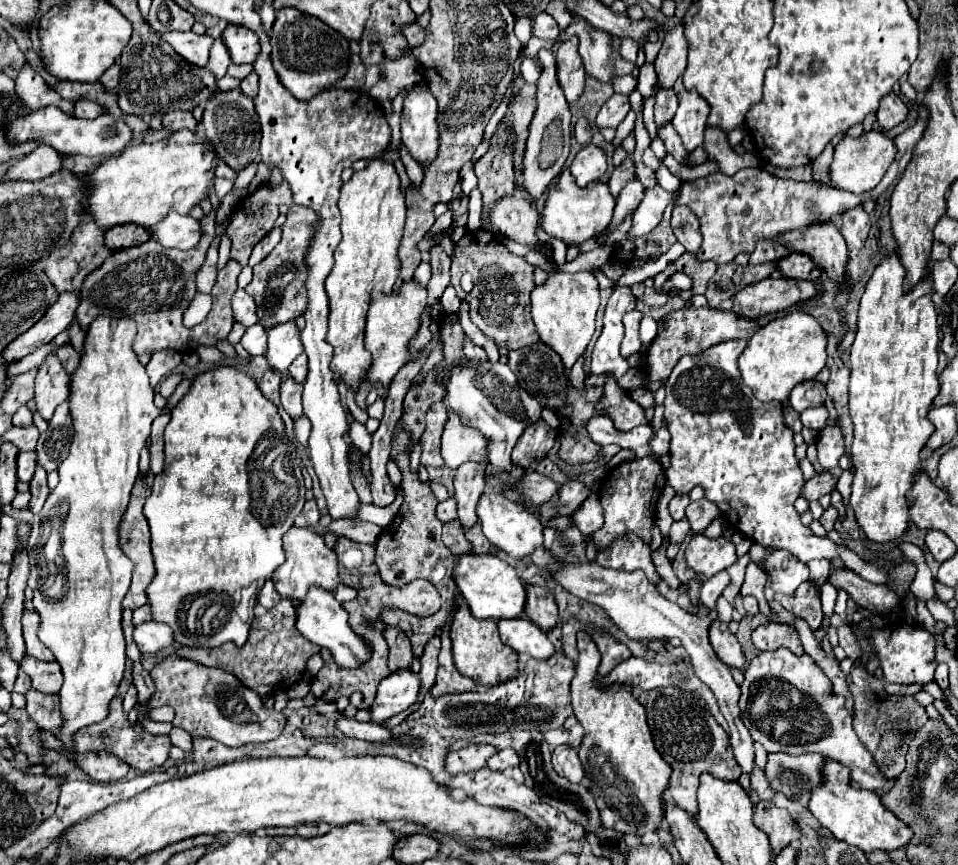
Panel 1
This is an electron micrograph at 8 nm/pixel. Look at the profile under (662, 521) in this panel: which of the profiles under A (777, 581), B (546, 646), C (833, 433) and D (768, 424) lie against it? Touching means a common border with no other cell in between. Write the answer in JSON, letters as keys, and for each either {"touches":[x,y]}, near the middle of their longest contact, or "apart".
{"A":"apart","B":"apart","C":"apart","D":{"touches":[671,488]}}

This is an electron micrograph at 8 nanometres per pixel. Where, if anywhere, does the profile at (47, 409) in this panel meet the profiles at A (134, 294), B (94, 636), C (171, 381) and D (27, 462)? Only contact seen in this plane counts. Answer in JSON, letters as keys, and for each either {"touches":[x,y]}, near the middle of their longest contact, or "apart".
{"A":"apart","B":{"touches":[69,386]},"C":"apart","D":"apart"}

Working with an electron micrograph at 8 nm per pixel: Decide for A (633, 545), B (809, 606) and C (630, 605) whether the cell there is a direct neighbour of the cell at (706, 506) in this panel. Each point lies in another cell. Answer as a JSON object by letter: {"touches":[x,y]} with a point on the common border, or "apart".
{"A":"apart","B":"apart","C":"apart"}

